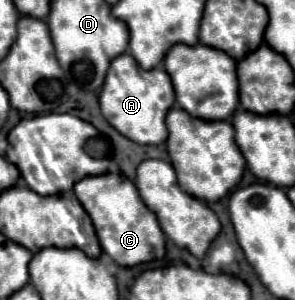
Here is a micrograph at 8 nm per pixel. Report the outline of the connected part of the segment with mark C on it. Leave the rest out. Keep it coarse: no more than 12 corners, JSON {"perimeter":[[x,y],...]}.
{"perimeter":[[121,173],[75,195],[121,267],[165,257],[165,235]]}

